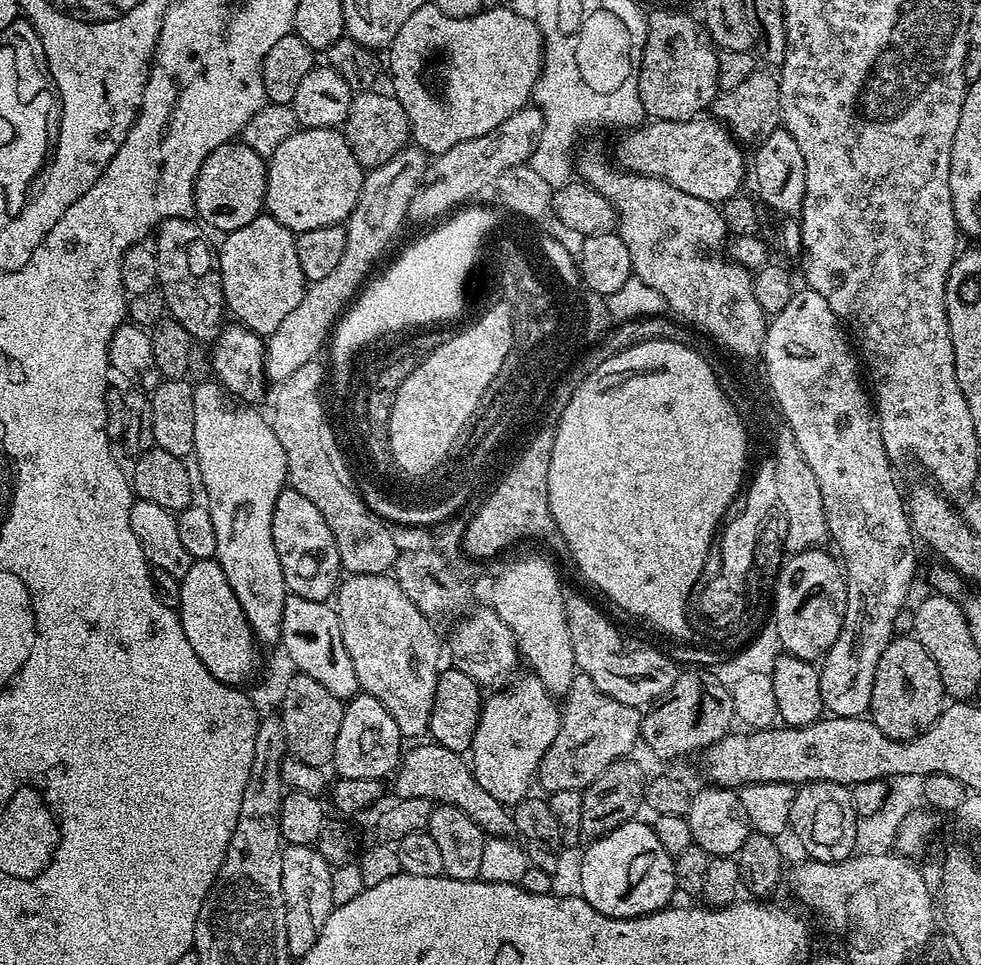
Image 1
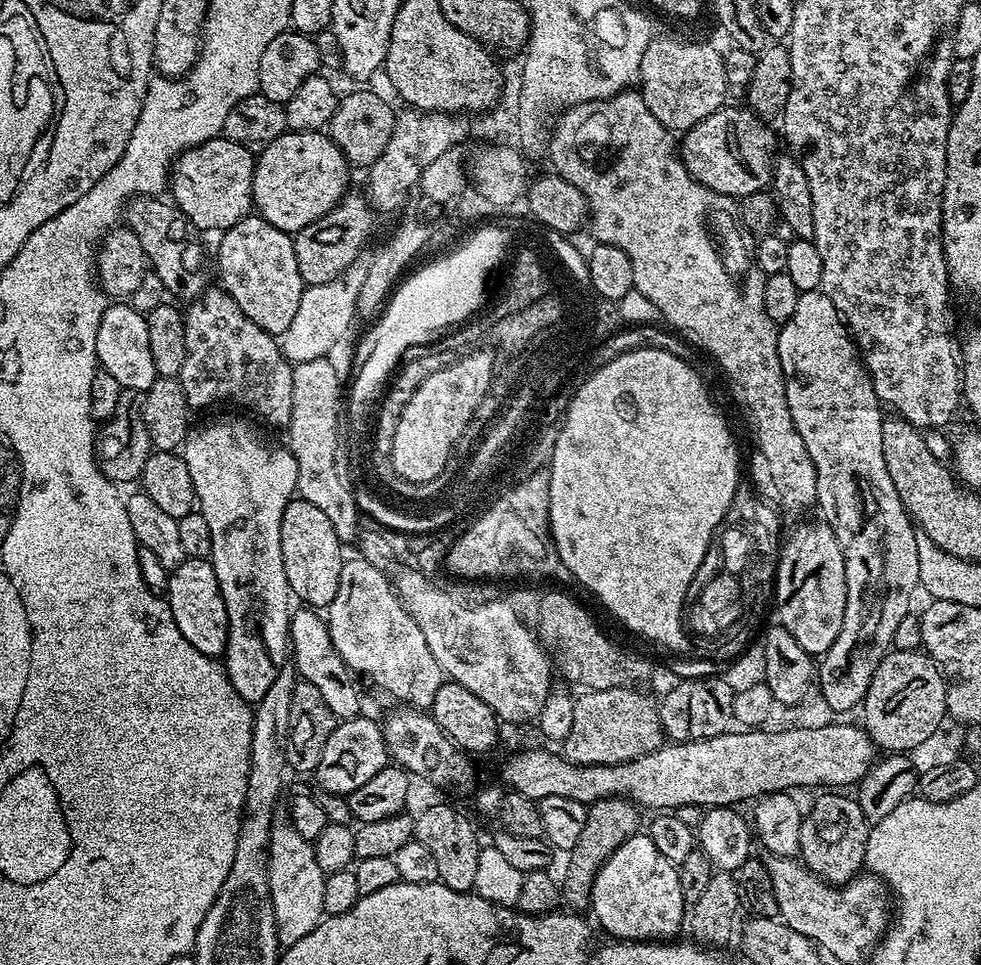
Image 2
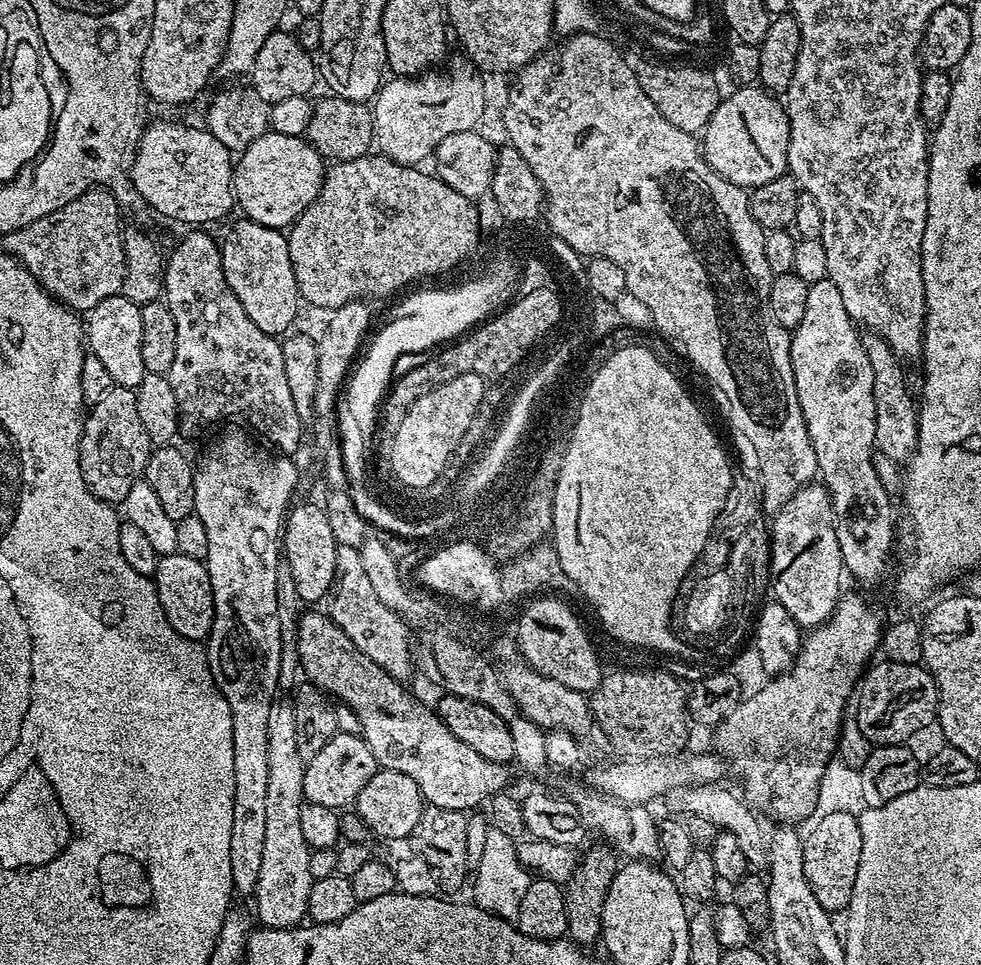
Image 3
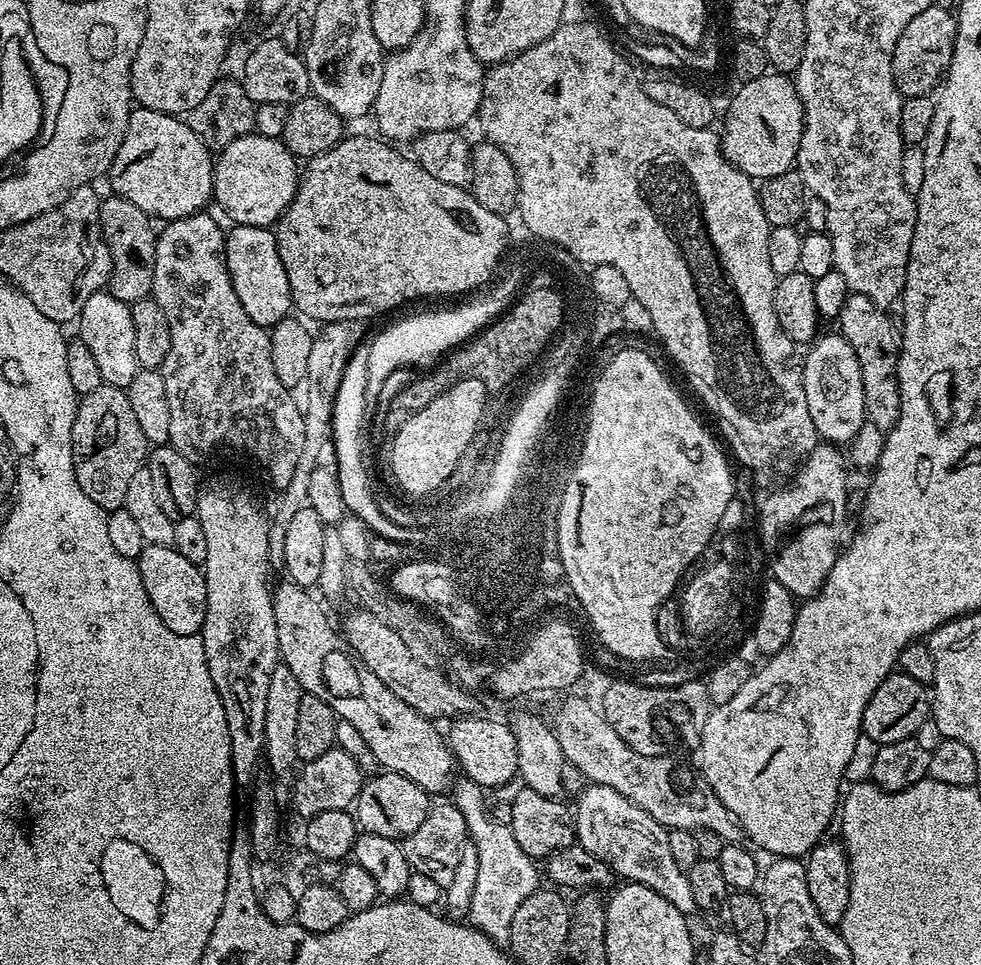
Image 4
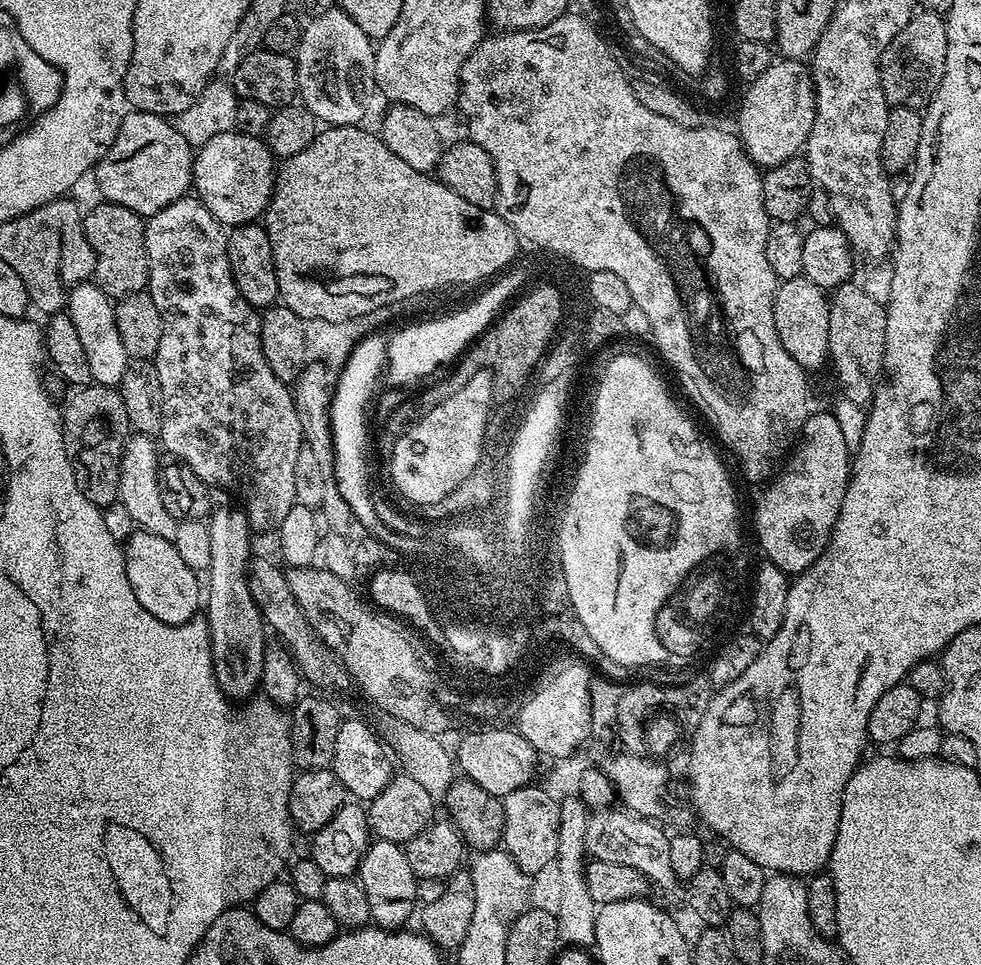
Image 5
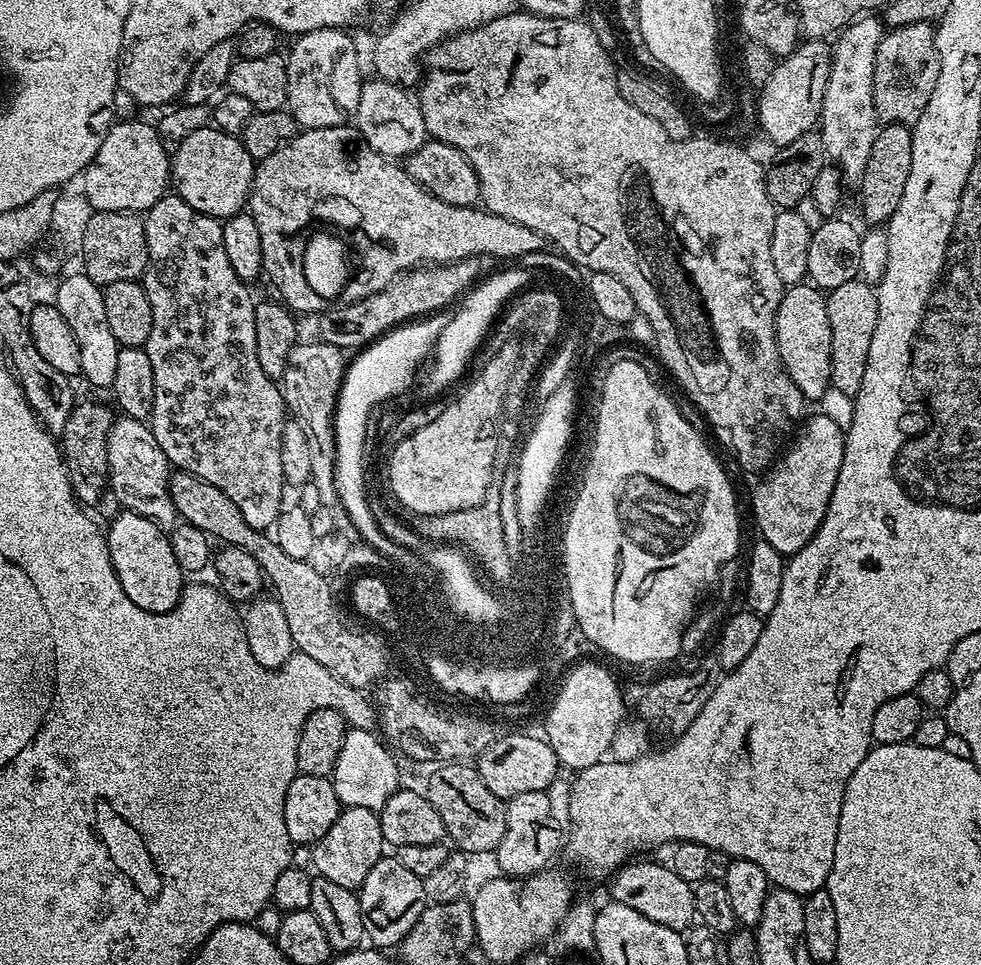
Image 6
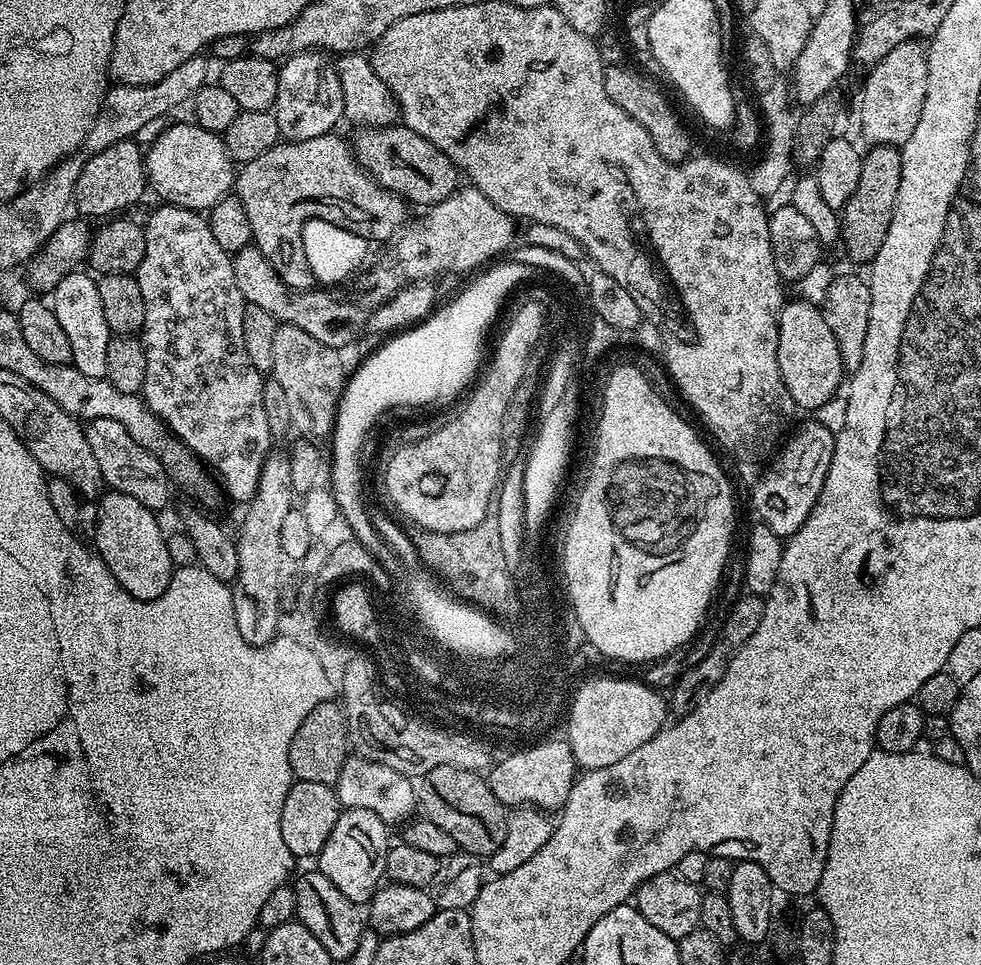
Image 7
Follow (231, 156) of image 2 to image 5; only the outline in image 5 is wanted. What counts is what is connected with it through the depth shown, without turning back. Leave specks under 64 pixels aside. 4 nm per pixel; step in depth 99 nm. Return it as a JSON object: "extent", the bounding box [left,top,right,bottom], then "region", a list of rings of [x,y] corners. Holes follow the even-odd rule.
{"extent":[94,111,194,217],"region":[[[125,111],[116,140],[94,169],[96,184],[109,204],[126,206],[142,217],[158,214],[170,202],[189,195],[192,188],[194,149],[166,116]]]}

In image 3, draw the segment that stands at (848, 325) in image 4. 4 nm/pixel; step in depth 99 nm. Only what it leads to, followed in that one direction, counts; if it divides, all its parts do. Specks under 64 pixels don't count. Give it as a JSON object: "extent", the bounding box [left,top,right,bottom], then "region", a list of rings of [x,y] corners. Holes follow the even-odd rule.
{"extent":[863,334,918,462],"region":[[[871,334],[863,337],[866,358],[870,358],[870,370],[874,370],[874,438],[876,451],[886,454],[886,458],[897,462],[907,462],[912,459],[916,450],[918,438],[917,401],[908,393],[908,384],[904,381],[901,361],[888,349],[884,339]]]}

